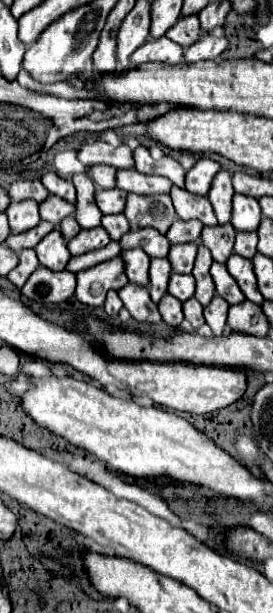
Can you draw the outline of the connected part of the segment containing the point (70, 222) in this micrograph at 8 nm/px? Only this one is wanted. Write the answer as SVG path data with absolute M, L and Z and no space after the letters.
M71 215L71 217L65 217L65 219L61 221L59 229L61 229L63 237L69 241L69 239L73 239L73 237L79 233L81 227L77 227L77 219L75 219L75 215Z

